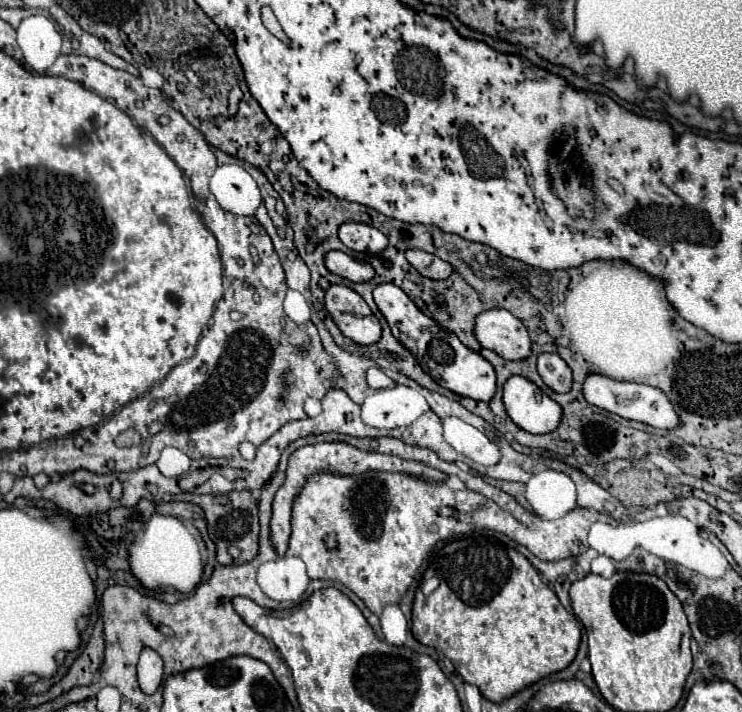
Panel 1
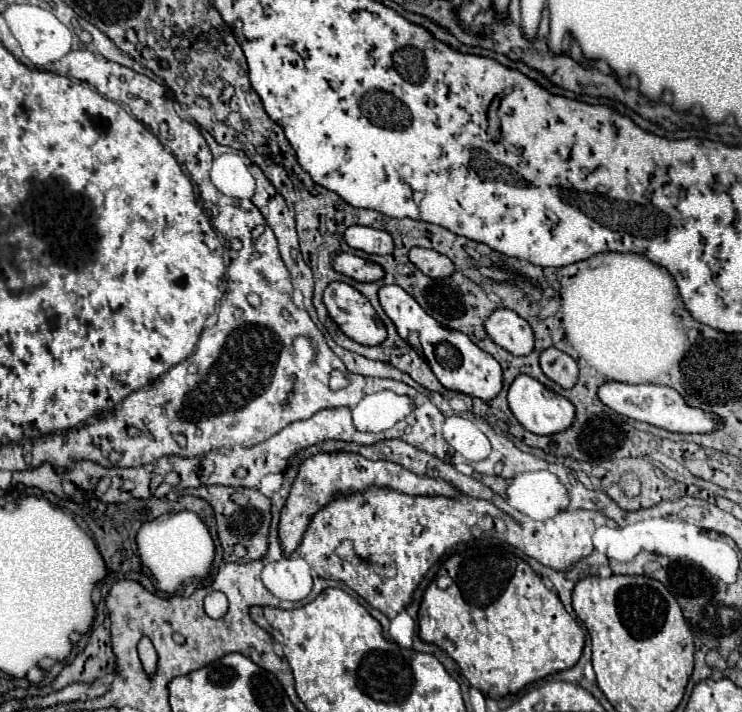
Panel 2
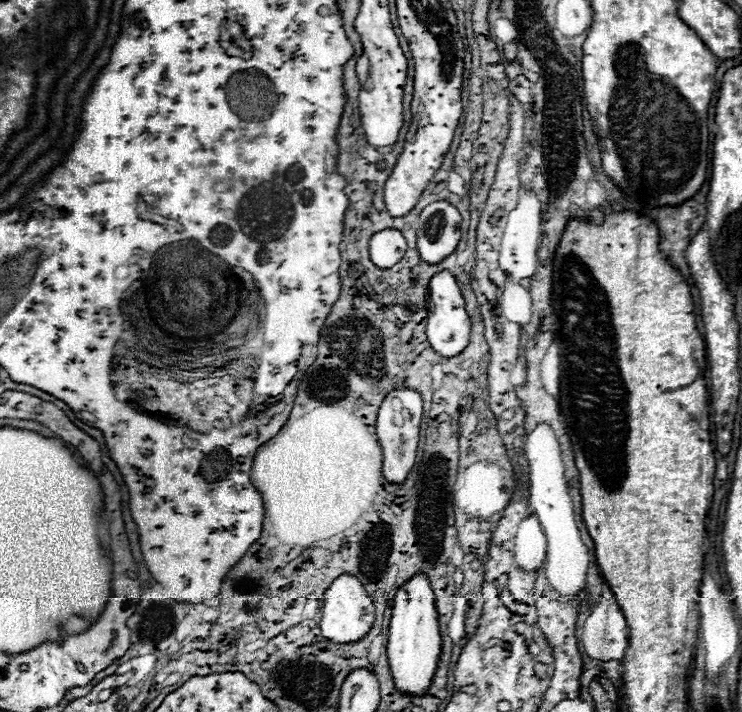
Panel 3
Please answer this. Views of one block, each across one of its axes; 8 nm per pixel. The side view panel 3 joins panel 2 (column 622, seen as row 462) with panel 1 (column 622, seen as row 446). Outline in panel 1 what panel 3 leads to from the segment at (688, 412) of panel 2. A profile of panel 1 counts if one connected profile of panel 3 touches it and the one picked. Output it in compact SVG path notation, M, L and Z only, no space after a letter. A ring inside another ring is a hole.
M590 374L584 382L584 396L590 404L594 404L598 408L604 408L612 414L618 414L626 420L644 422L644 424L650 424L650 426L662 428L662 430L672 430L672 428L678 428L678 424L680 424L680 418L676 416L676 410L672 408L666 394L660 388L654 388L654 386L648 386L648 384L618 382L618 380L606 378L606 376Z

